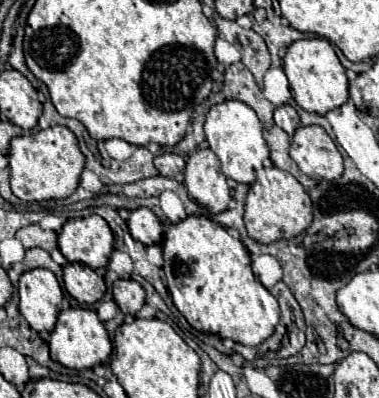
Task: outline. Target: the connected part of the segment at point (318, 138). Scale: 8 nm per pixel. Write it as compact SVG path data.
M299 127L291 139L291 159L311 179L339 179L343 157L323 127Z

